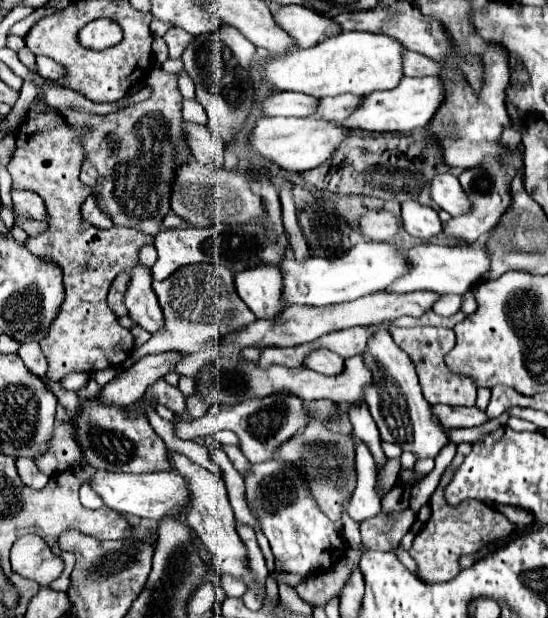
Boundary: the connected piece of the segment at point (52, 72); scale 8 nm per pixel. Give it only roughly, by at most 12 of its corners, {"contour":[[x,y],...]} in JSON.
{"contour":[[37,57],[37,75],[59,79],[65,73],[53,59]]}

